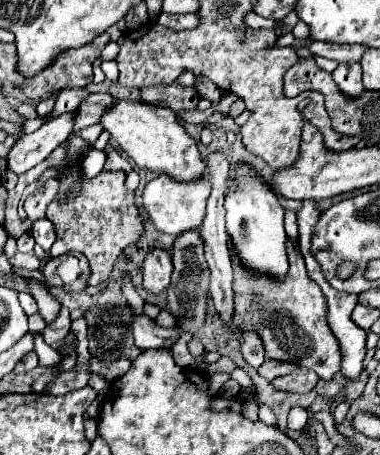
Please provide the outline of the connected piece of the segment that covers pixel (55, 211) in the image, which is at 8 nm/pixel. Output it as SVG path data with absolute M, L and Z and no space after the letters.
M101 171L97 177L83 183L77 199L59 207L55 201L47 209L47 219L53 221L57 231L57 241L51 247L51 257L65 255L69 251L79 251L89 259L91 279L89 285L107 281L117 255L143 233L141 219L137 217L137 207L133 193L125 191L123 171Z

